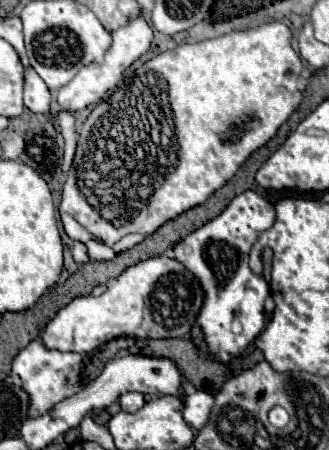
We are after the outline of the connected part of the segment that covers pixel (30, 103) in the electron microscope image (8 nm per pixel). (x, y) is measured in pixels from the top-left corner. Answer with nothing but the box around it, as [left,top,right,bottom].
[25,68,51,114]

